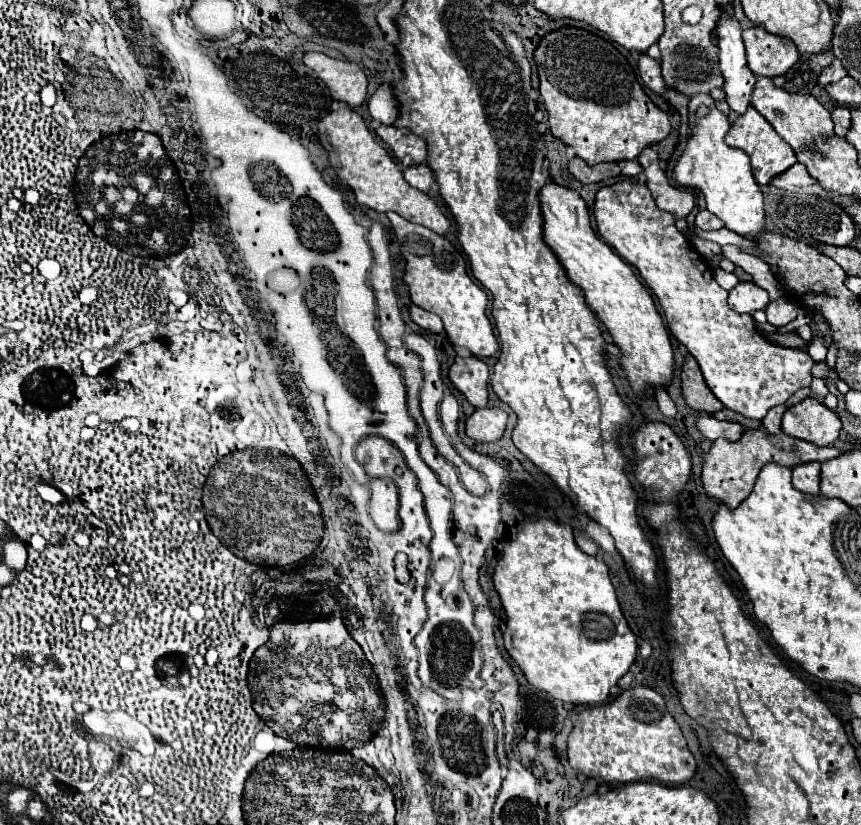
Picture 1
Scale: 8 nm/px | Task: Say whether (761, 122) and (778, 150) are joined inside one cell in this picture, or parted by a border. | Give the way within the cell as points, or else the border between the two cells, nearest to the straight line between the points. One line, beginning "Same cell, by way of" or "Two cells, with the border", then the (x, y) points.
Same cell, by way of (770, 136)

